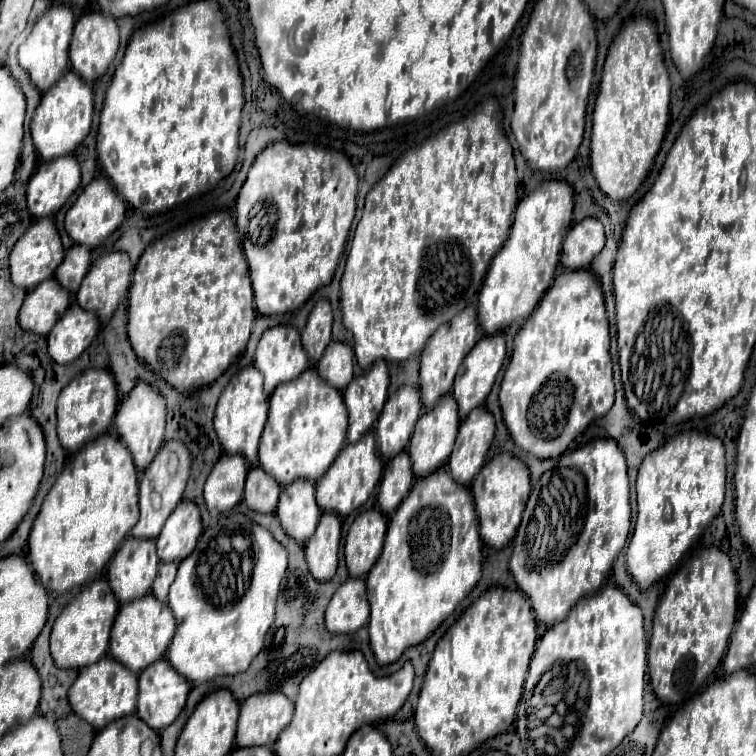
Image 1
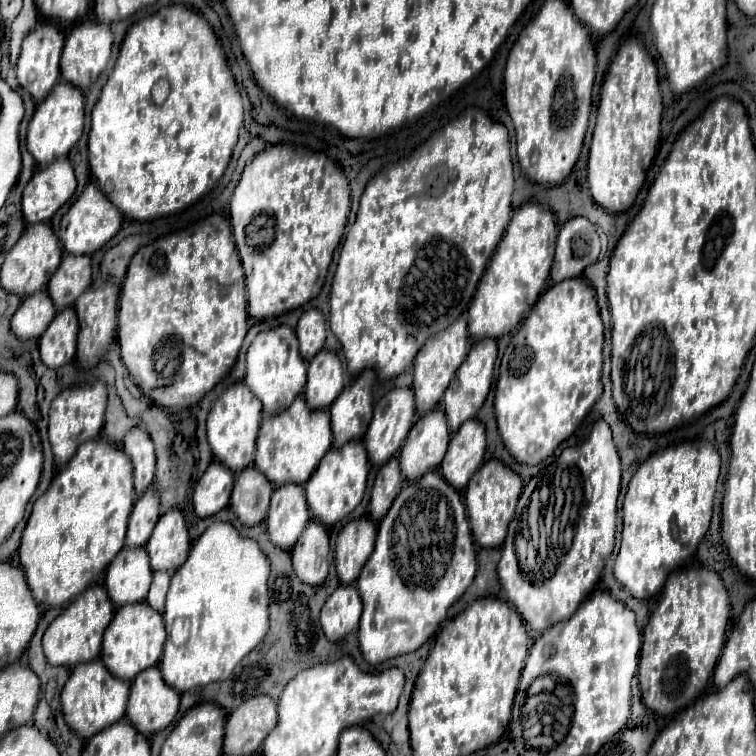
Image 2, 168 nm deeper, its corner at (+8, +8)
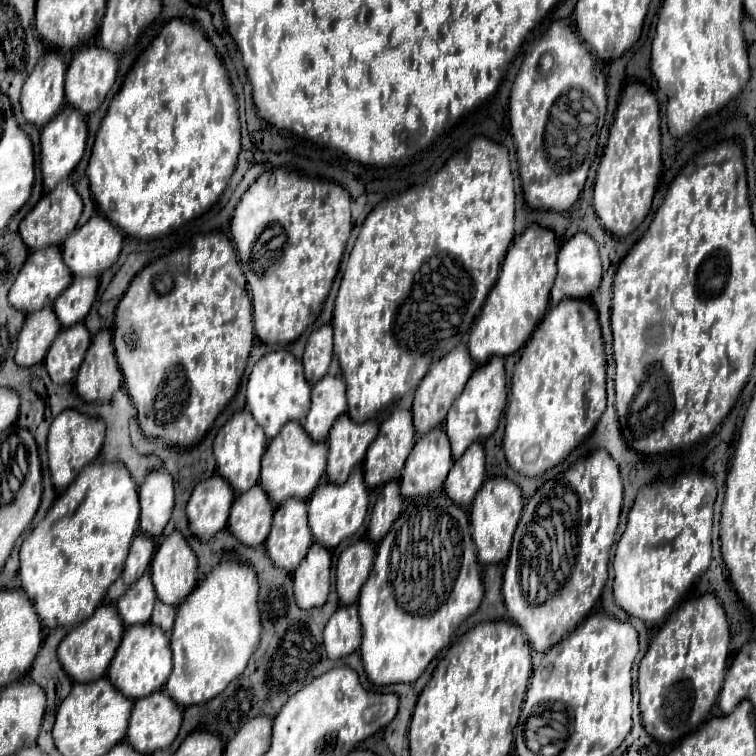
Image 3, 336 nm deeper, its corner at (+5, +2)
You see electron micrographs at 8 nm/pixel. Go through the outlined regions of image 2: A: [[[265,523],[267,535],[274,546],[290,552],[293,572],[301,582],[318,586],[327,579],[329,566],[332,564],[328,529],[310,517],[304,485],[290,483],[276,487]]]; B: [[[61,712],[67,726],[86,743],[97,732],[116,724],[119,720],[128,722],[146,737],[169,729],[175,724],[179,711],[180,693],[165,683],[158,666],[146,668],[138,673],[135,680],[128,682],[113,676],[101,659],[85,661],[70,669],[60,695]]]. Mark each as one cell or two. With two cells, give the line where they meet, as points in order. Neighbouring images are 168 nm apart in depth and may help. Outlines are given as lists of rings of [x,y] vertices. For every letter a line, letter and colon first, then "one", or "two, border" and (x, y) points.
A: two, border (311, 518), (300, 535), (291, 551)
B: two, border (130, 682), (125, 709), (126, 718)

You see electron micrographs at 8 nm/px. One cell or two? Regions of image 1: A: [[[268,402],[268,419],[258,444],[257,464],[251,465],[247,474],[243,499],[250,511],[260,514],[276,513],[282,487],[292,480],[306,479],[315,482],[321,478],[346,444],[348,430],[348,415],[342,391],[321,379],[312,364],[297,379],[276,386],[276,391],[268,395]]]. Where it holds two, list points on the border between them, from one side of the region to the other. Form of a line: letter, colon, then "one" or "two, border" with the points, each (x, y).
A: two, border (257, 465), (263, 468), (281, 487)

